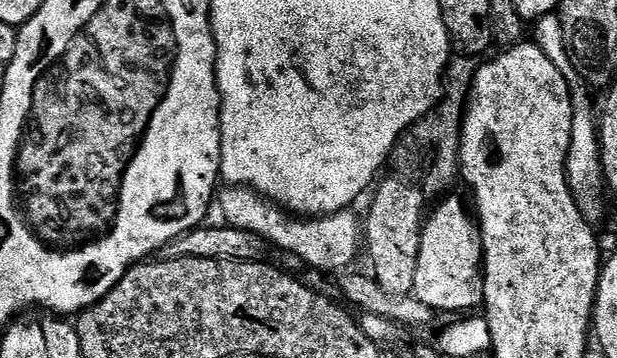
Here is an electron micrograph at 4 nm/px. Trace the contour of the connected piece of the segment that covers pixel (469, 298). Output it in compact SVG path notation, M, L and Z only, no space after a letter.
M456 197L443 198L434 213L425 220L421 235L420 257L417 258L416 274L413 278L413 298L428 305L435 312L468 311L482 303L482 243L477 224L463 203Z

